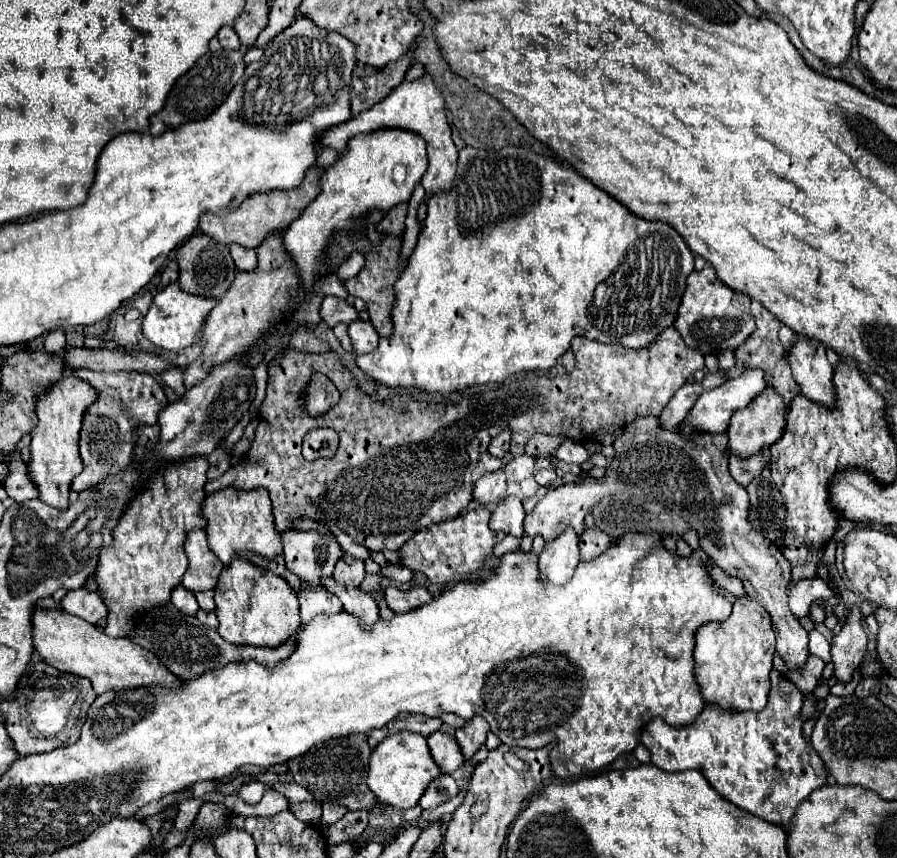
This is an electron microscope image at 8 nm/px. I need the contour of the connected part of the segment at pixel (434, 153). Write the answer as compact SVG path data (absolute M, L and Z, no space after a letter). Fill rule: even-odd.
M424 70L424 76L418 80L404 80L396 90L392 90L382 102L372 106L366 112L360 112L358 116L350 118L348 122L330 128L328 134L324 134L324 140L320 140L322 146L330 146L334 150L342 150L346 142L356 136L358 132L372 132L376 128L404 128L412 130L416 134L422 134L426 144L428 144L428 170L422 176L422 186L428 194L436 192L450 192L452 180L456 176L456 158L458 158L458 148L452 142L452 130L446 120L446 104L444 104L444 94L442 88L436 86L434 78L430 76L428 70Z

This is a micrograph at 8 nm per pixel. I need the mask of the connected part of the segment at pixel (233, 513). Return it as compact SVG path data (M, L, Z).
M222 488L220 492L206 496L202 504L202 514L208 520L206 534L210 550L220 558L224 566L228 566L242 552L258 554L268 562L276 560L282 554L282 540L274 528L274 516L266 488L254 488L248 492L236 488Z

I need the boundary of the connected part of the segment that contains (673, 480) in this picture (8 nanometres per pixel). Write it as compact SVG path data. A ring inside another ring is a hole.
M656 416L636 418L626 424L622 436L614 440L612 446L616 454L606 466L604 476L594 478L590 472L582 472L576 482L550 490L536 504L532 514L526 514L524 532L532 538L542 534L546 540L556 540L568 526L572 526L576 534L582 536L584 518L592 514L594 506L604 496L628 494L634 498L656 500L662 506L680 512L680 516L698 530L700 546L708 558L712 558L726 574L742 580L746 594L766 608L776 634L776 654L786 662L788 670L800 670L810 652L808 632L788 608L788 588L792 582L790 564L778 546L748 524L748 494L728 472L726 444L726 434L696 432L686 438L684 434L678 434L678 428L664 430ZM724 494L732 496L730 506L722 506Z

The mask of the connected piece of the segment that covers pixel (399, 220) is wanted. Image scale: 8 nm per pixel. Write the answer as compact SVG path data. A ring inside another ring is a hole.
M406 204L396 206L388 216L384 216L384 220L376 226L380 232L386 232L390 236L396 238L404 238L404 218L406 218Z

